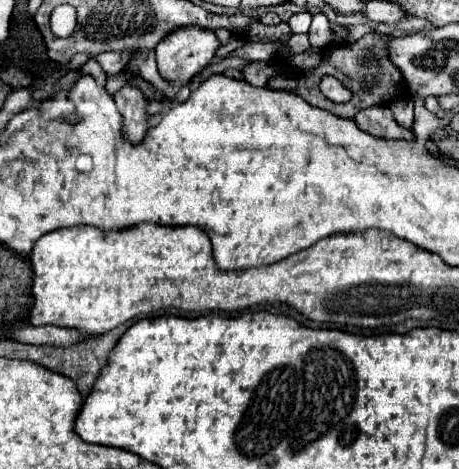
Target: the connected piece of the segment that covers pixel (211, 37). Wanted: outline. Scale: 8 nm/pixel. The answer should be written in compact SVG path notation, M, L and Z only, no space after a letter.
M179 28L171 36L167 36L165 42L159 42L159 46L155 48L159 74L171 86L175 86L175 88L181 90L183 86L189 84L189 80L199 70L203 70L211 62L211 58L213 58L213 54L215 54L217 48L219 48L219 40L217 40L215 32L205 30L205 28Z

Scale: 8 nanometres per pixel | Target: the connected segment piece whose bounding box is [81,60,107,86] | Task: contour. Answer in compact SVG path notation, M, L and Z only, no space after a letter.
M91 60L91 62L87 62L83 68L81 68L81 74L91 74L95 80L97 80L97 84L105 84L105 72L101 70L101 66L95 62L95 60Z

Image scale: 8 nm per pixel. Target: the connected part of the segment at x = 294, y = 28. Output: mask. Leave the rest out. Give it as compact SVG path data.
M295 14L295 16L289 20L289 26L291 26L291 32L293 32L293 34L309 32L311 16L309 16L309 14Z

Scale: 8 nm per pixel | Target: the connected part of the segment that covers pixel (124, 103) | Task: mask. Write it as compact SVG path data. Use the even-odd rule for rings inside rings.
M123 86L121 90L115 92L115 102L117 102L117 110L123 116L123 124L125 124L125 132L129 136L129 140L131 142L143 140L143 136L147 132L147 120L151 118L147 114L149 100L143 98L139 88Z

